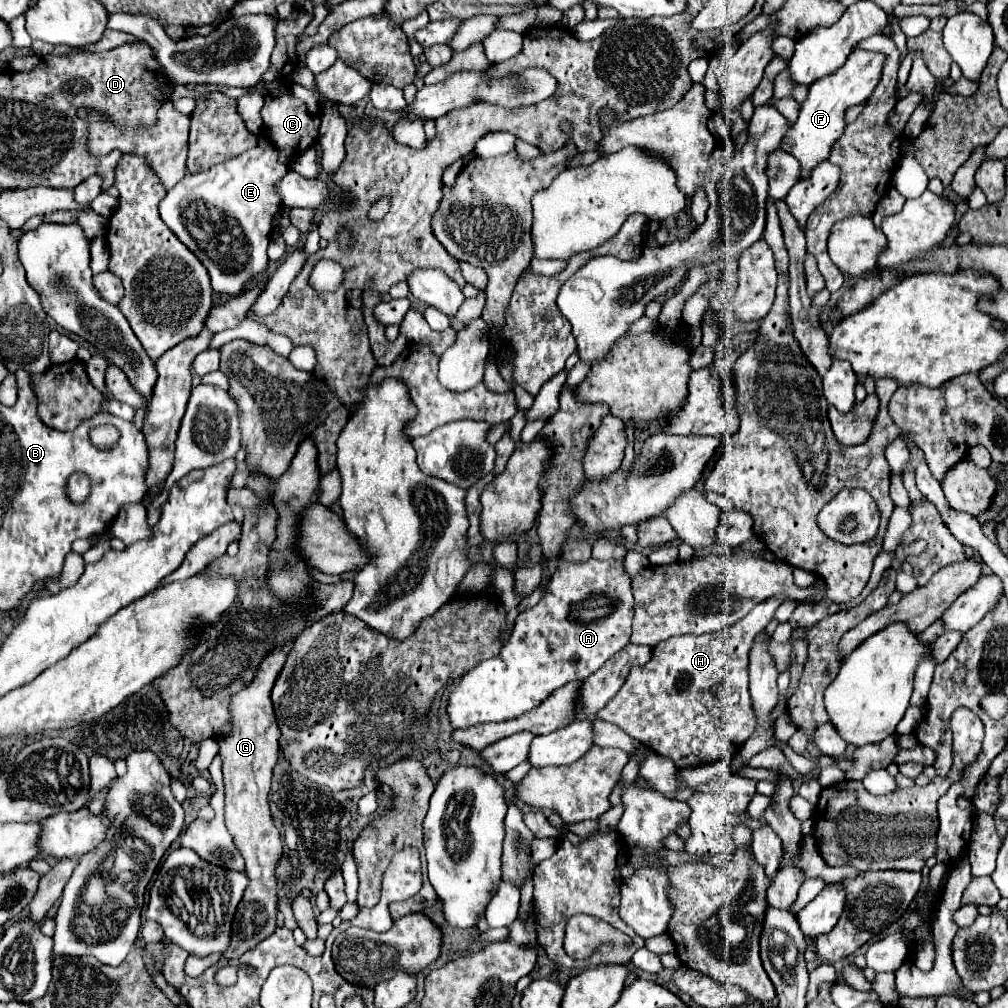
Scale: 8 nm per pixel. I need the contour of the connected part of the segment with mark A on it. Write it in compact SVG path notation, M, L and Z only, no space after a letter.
M590 557L584 563L570 563L560 559L556 571L544 587L544 595L538 605L516 617L514 631L508 643L502 647L500 655L478 663L452 689L448 699L448 715L454 729L486 721L516 719L522 713L538 707L544 699L548 699L548 695L552 695L552 691L564 687L566 683L584 681L588 675L598 671L614 653L630 643L632 615L634 597L630 589L630 575L626 573L622 559L596 561Z

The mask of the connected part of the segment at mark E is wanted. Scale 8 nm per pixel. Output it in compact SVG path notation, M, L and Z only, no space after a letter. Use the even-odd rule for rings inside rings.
M254 147L228 163L218 163L206 173L186 173L166 197L160 201L160 217L172 229L172 233L202 261L210 273L212 289L222 297L236 297L244 285L262 277L268 271L268 243L274 233L274 217L280 209L280 195L276 195L276 183L288 173L288 167L278 161L278 151L270 147Z

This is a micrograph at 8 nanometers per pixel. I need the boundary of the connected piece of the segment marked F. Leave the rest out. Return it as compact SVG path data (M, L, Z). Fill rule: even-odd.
M856 47L844 67L836 69L832 75L826 75L824 79L818 79L816 83L810 85L810 93L808 99L802 103L800 107L800 115L796 119L796 123L792 125L792 129L788 131L788 135L784 137L782 149L792 153L800 165L802 165L802 177L808 177L810 171L824 159L828 159L828 153L832 149L832 145L838 141L838 137L844 131L844 111L850 105L858 105L866 99L870 99L874 87L880 81L880 71L884 65L884 55L874 53L874 51L864 51L860 47Z

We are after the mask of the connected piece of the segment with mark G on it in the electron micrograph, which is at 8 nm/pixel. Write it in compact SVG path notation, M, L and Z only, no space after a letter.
M292 643L288 647L280 647L280 651L272 651L264 663L260 663L260 671L256 671L256 679L230 699L230 731L218 737L220 757L222 757L222 773L226 785L226 827L232 835L240 855L246 863L246 875L250 879L248 889L244 891L244 899L240 901L234 923L232 923L232 943L224 953L226 959L236 959L256 947L256 943L264 941L276 929L276 913L278 913L278 879L276 879L276 863L284 853L282 837L274 827L270 815L270 779L272 769L278 761L278 739L280 729L274 717L270 691L280 675L288 651L292 651Z

